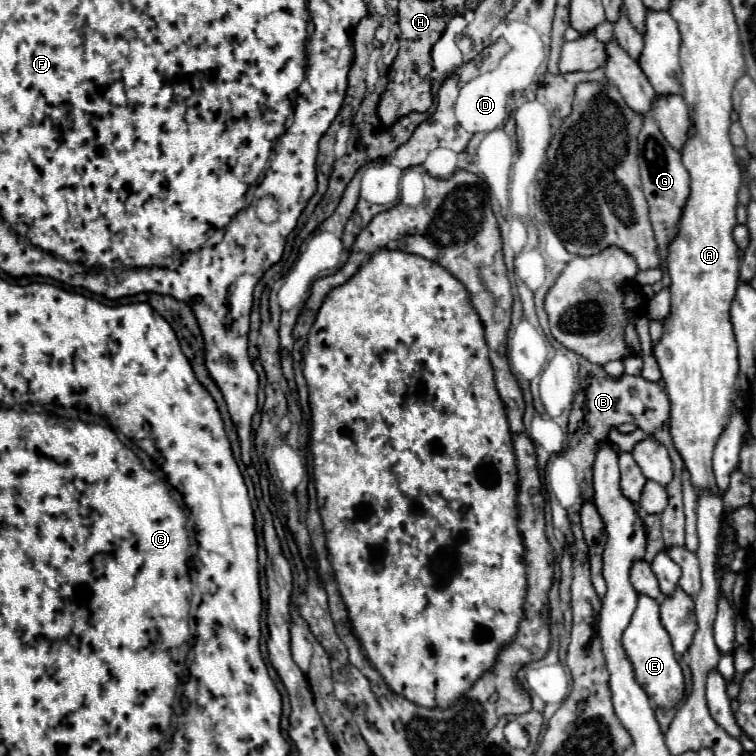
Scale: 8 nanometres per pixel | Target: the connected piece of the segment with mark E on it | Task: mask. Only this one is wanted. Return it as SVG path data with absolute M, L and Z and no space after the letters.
M648 596L638 598L638 608L632 616L632 622L622 634L622 648L634 668L636 682L646 690L650 702L656 708L664 708L664 710L678 706L678 702L684 698L684 690L686 690L684 674L674 656L668 632L660 624L660 606L656 600L648 598Z

